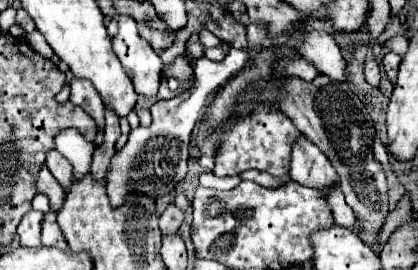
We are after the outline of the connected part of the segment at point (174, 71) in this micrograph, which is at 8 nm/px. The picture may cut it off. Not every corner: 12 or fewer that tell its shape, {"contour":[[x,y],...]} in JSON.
{"contour":[[187,57],[179,59],[165,71],[179,83],[193,75]]}

